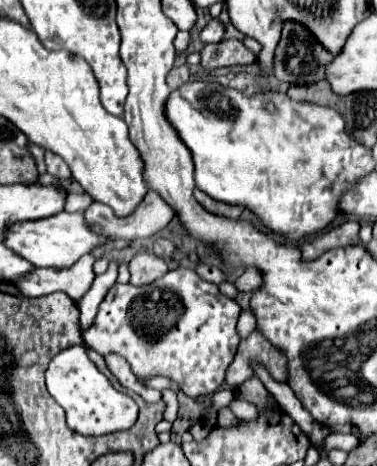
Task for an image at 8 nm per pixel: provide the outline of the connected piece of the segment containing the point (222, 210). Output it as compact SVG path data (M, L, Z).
M194 189L194 197L196 201L210 213L216 213L216 215L222 215L222 217L240 217L244 207L242 205L228 205L228 203L222 203L222 201L216 201L212 197L208 197L206 193L202 193L200 189Z

